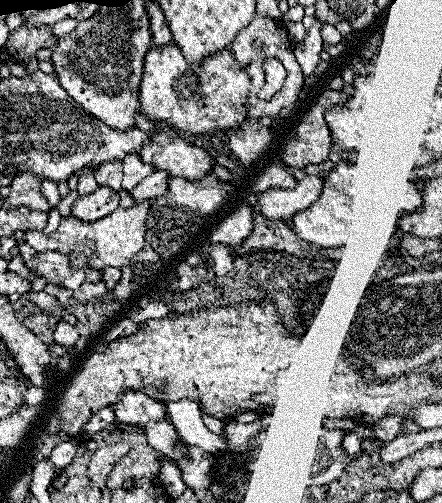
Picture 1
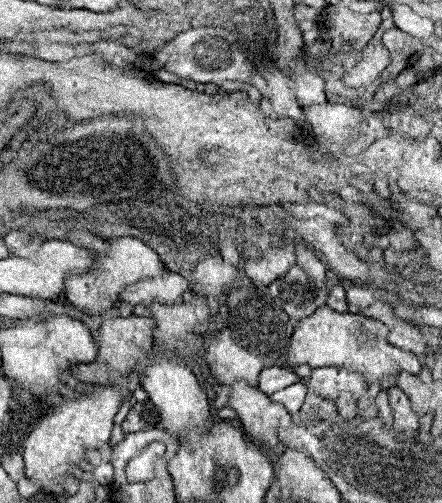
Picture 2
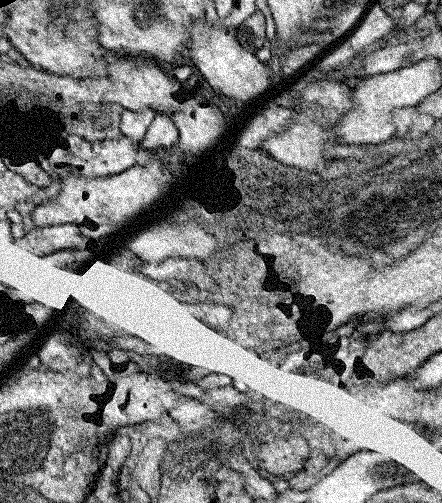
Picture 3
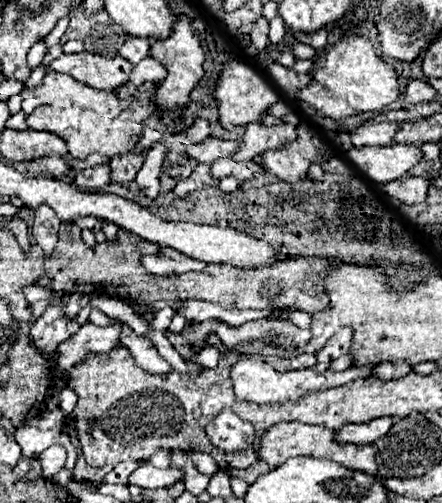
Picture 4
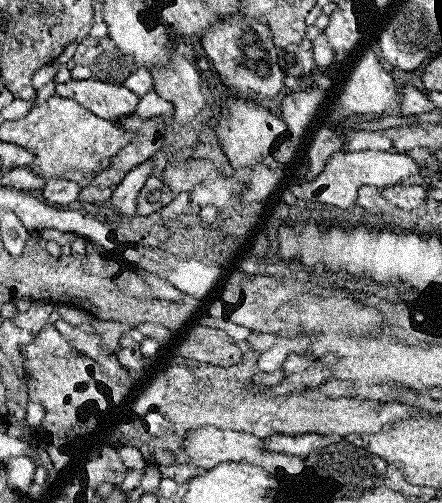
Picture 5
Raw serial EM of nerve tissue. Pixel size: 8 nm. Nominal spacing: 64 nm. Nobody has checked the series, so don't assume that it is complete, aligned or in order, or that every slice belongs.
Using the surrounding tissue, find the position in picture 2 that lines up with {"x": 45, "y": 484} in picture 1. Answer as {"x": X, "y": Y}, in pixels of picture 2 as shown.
{"x": 428, "y": 58}

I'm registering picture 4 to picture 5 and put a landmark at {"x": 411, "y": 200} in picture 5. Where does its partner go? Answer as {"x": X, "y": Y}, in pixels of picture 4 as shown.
{"x": 412, "y": 193}

